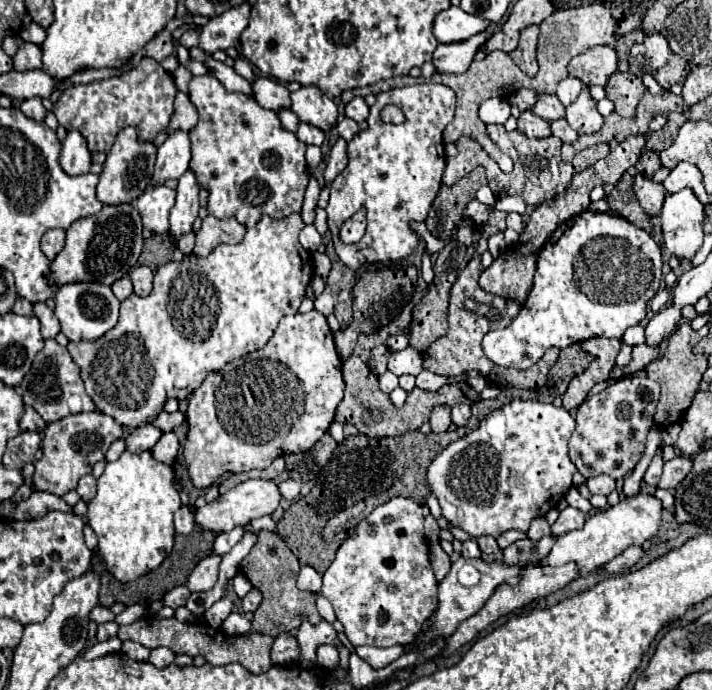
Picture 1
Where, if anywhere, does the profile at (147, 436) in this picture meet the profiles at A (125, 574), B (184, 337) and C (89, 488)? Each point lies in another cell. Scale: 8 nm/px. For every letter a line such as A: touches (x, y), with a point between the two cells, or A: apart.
A: touches (137, 452)
B: touches (141, 425)
C: apart

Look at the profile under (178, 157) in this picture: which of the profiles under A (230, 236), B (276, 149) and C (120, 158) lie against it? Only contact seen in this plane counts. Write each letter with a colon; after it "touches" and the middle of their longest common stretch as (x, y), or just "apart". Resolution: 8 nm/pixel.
A: apart
B: touches (190, 148)
C: touches (153, 166)

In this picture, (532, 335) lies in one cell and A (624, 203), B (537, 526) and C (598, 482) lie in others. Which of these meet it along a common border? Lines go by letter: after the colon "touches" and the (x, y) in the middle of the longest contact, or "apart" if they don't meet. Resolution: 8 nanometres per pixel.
A: touches (632, 222)
B: apart
C: apart

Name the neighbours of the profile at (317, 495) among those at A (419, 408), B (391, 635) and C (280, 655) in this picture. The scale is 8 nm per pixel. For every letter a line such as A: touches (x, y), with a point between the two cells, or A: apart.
A: touches (379, 438)
B: touches (390, 499)
C: apart

